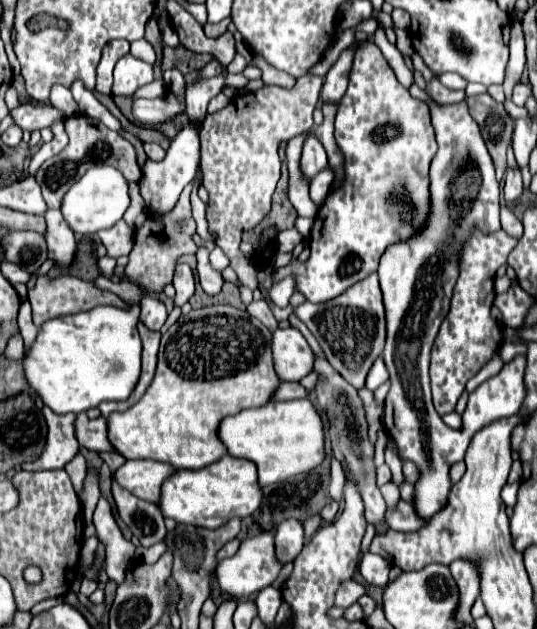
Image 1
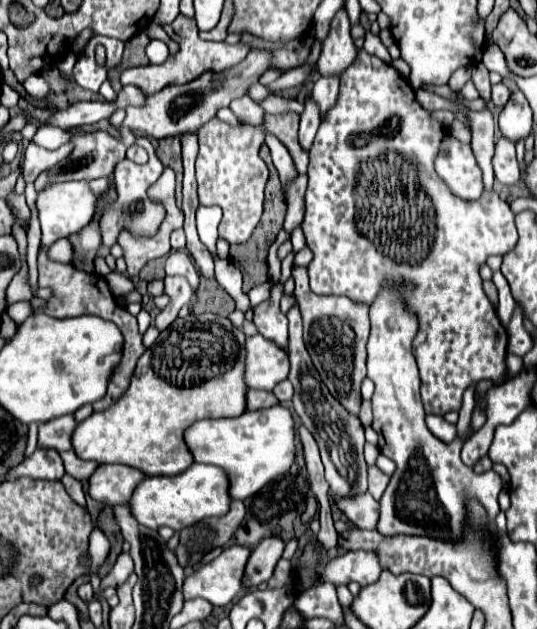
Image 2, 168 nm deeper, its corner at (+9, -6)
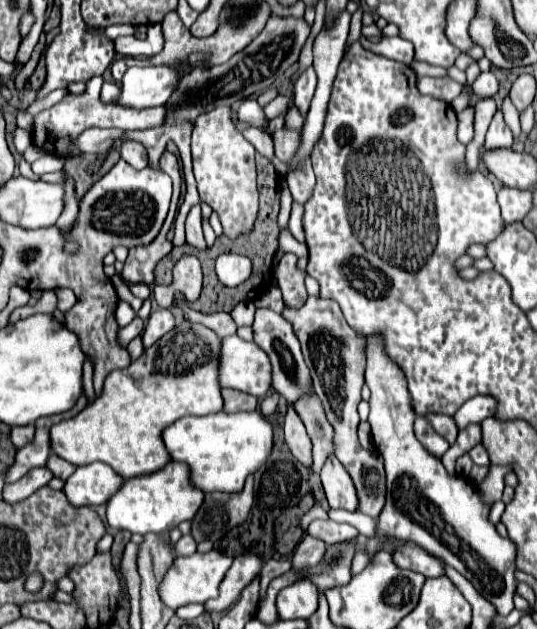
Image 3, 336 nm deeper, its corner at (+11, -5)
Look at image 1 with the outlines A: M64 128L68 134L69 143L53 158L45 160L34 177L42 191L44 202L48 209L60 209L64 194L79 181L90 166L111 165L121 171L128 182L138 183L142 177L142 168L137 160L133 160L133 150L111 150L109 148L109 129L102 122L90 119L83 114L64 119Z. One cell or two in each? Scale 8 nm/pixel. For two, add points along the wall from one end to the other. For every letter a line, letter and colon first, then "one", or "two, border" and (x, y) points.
A: one

